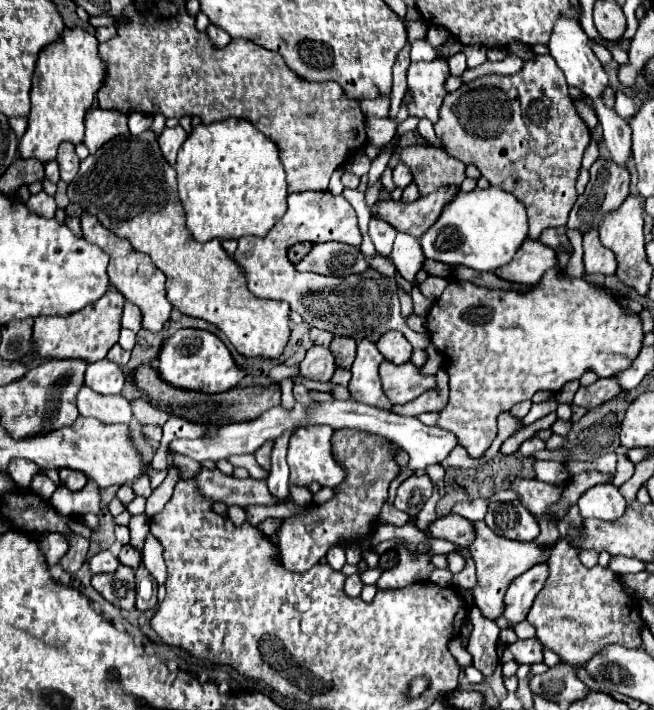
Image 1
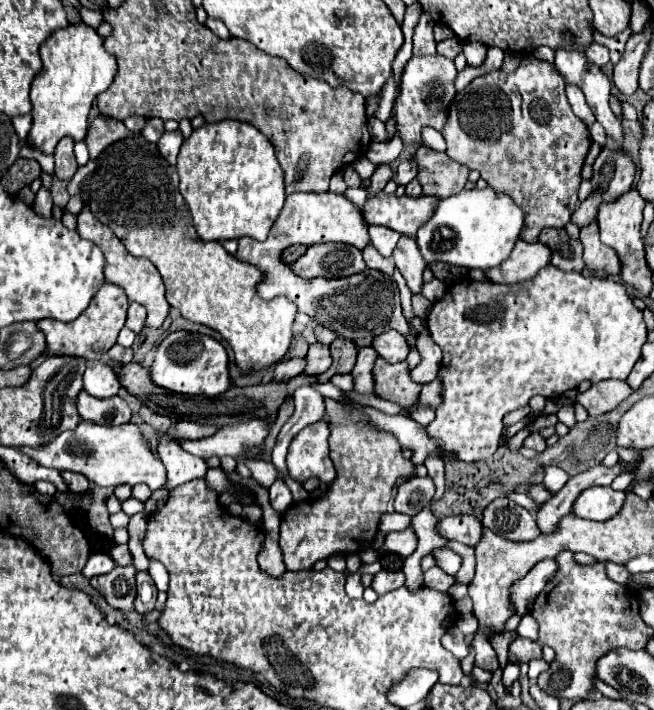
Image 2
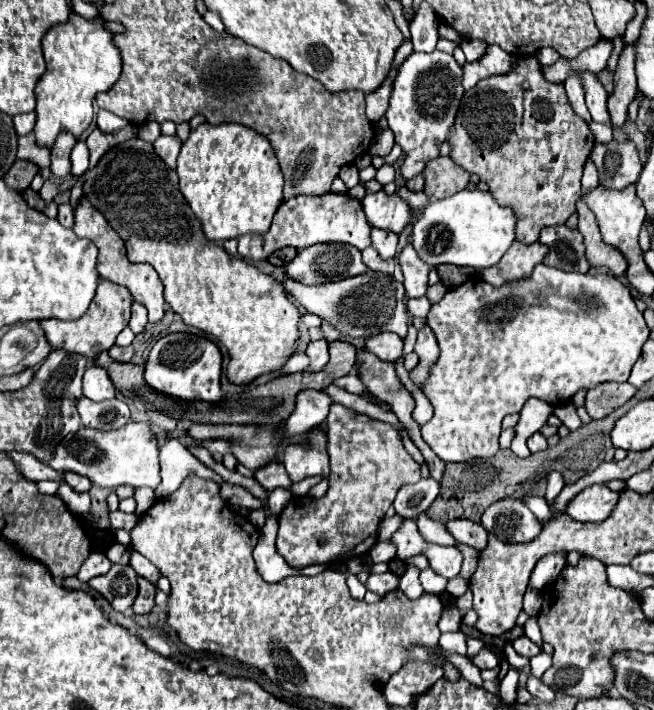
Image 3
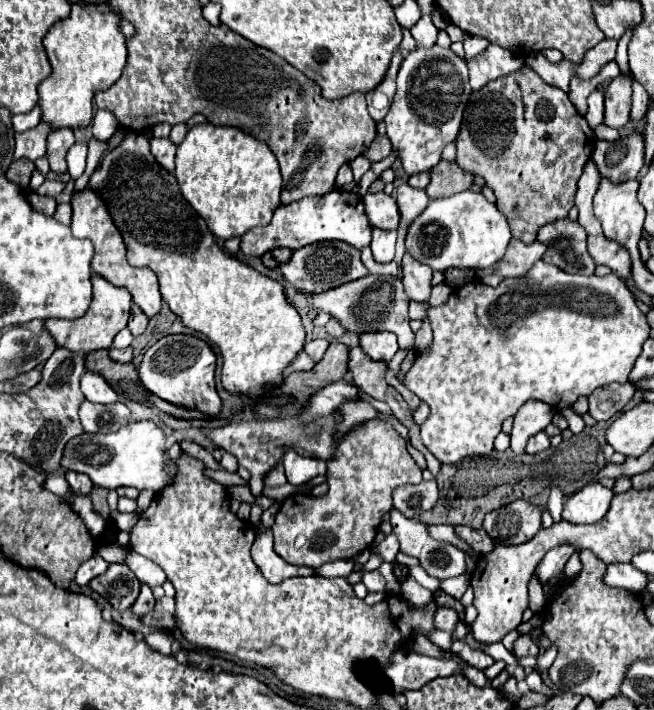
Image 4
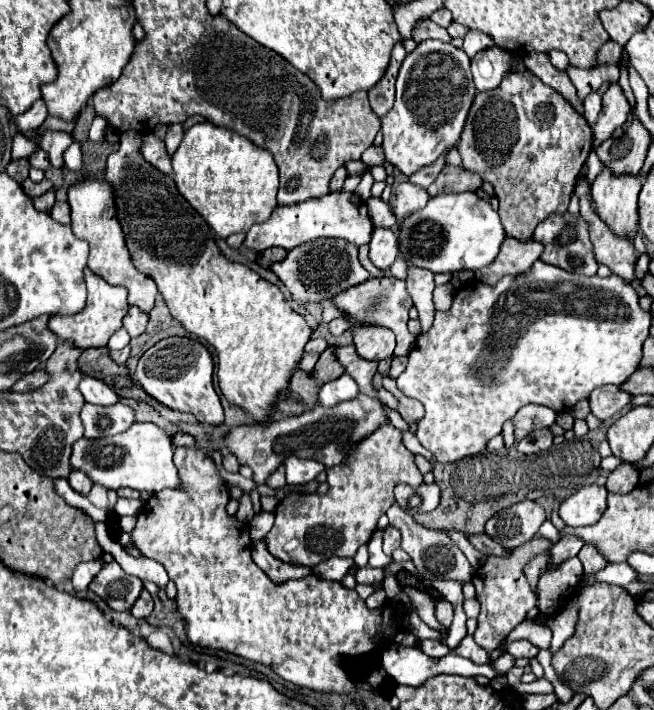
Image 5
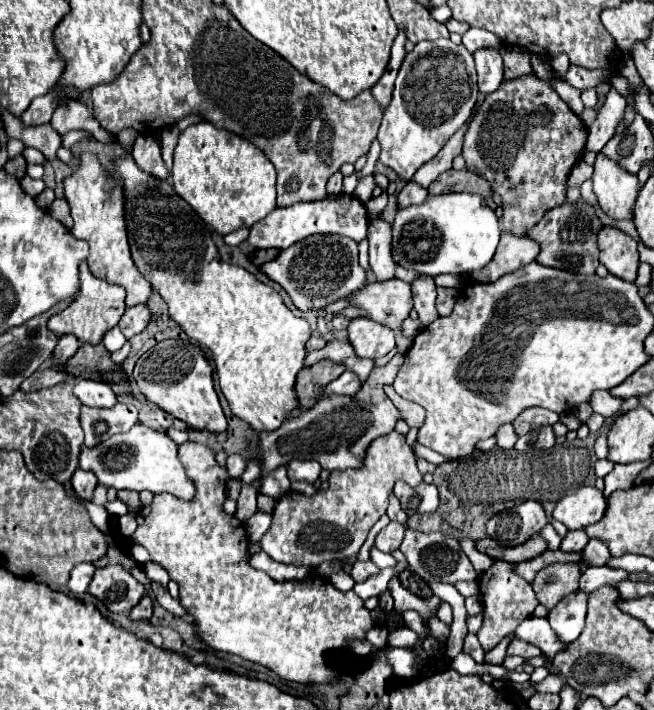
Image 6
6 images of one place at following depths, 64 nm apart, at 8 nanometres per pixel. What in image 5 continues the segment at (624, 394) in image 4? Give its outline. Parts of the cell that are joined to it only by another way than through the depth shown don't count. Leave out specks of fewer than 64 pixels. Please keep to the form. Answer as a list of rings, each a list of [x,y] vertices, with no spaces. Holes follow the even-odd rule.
[[[602,386],[602,388],[596,388],[588,400],[590,400],[592,414],[598,416],[600,420],[608,420],[616,412],[620,412],[630,402],[630,398],[632,396],[622,392],[618,386]]]

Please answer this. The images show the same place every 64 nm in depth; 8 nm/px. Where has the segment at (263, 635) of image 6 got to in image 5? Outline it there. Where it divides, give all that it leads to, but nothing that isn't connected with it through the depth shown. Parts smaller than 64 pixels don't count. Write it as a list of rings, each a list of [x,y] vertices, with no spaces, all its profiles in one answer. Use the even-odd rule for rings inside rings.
[[[198,446],[176,448],[174,464],[180,472],[184,488],[162,490],[144,504],[138,514],[138,524],[132,532],[132,542],[142,550],[146,558],[160,562],[166,568],[170,580],[176,584],[176,604],[178,612],[186,620],[188,640],[202,648],[224,650],[246,660],[266,664],[280,678],[296,686],[322,692],[352,692],[354,684],[342,670],[340,658],[368,654],[376,650],[378,646],[372,642],[374,632],[384,638],[384,644],[390,644],[394,638],[392,616],[398,616],[396,610],[390,604],[368,610],[356,590],[348,590],[340,582],[322,580],[314,574],[302,580],[288,580],[282,584],[272,582],[252,562],[248,524],[238,522],[226,512],[226,504],[230,500],[228,486],[214,466],[212,458]]]

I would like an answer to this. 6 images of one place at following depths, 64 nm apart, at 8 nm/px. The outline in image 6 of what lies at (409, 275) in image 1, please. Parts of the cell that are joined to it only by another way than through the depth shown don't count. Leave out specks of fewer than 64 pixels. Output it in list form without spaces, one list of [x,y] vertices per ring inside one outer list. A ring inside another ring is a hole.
[[[420,276],[412,284],[414,294],[414,310],[418,312],[418,320],[428,326],[432,324],[440,314],[436,312],[436,284],[430,276]]]

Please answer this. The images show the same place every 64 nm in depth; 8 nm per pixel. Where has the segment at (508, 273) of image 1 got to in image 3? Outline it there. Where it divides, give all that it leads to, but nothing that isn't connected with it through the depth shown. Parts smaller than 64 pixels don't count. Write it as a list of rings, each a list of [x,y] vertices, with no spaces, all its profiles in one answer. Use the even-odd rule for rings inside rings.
[[[516,240],[512,244],[512,248],[508,248],[508,252],[502,256],[500,264],[482,270],[480,276],[484,282],[488,282],[492,286],[502,286],[504,282],[530,276],[534,266],[540,264],[546,254],[548,254],[548,248],[540,242],[526,246]]]

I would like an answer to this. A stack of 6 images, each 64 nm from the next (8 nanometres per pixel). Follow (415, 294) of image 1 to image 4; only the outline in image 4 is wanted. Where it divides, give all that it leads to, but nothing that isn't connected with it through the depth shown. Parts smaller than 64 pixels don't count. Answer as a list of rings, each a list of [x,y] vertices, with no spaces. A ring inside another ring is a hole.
[[[411,300],[408,308],[408,315],[411,320],[422,319],[428,311],[428,303],[420,303]]]

